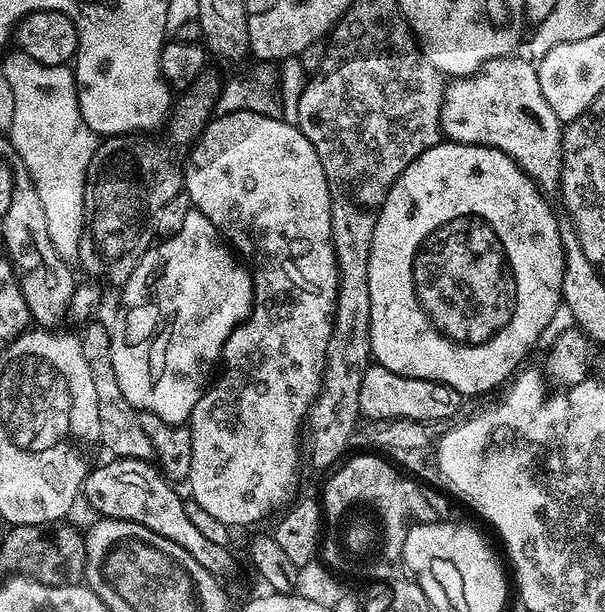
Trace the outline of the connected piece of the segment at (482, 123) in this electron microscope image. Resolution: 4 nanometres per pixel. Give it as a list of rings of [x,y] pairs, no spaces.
[[[513,54],[494,58],[486,62],[473,76],[449,79],[444,89],[444,101],[440,111],[440,130],[449,141],[458,144],[477,144],[502,150],[502,154],[512,159],[536,183],[541,192],[551,194],[562,184],[564,170],[560,145],[562,122],[554,114],[554,110],[550,110],[546,97],[542,94],[542,86],[538,86],[536,64],[531,59],[521,56]]]

